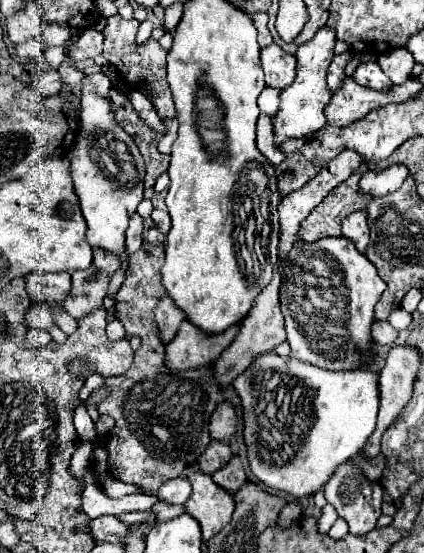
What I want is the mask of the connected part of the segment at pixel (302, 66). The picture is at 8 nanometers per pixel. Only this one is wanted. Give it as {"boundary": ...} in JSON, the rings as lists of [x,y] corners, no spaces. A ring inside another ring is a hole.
{"boundary":[[[320,28],[320,32],[306,44],[302,44],[296,52],[296,78],[290,86],[280,90],[280,108],[272,118],[274,126],[274,144],[280,148],[290,138],[302,138],[318,132],[326,126],[324,106],[330,100],[330,88],[326,84],[326,70],[334,56],[332,46],[336,42],[336,34],[332,28]]]}

